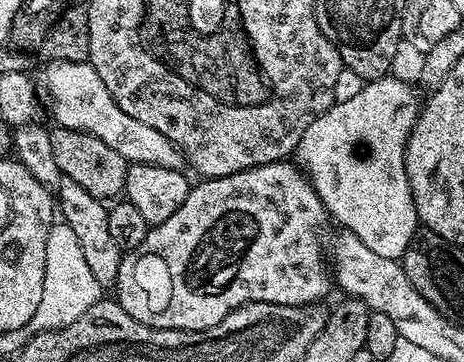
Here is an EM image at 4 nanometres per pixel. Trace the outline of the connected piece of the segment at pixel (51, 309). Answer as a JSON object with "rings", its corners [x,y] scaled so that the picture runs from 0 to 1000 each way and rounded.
{"rings":[[[116,616],[106,633],[97,674],[97,757],[93,760],[91,823],[75,870],[67,870],[58,909],[65,923],[134,909],[188,848],[196,848],[220,818],[222,801],[205,782],[205,760],[196,760],[196,738],[188,738],[188,715],[179,715],[179,693],[170,682],[170,660],[162,660],[162,638],[136,616]]]}

